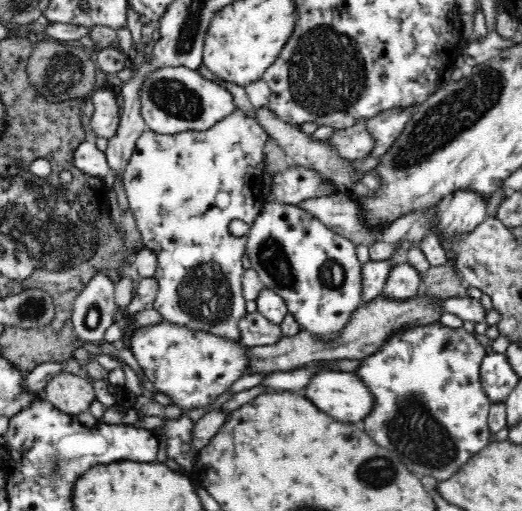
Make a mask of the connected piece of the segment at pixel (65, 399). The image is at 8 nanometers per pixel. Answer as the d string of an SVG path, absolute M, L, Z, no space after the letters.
M63 371L43 388L44 399L64 414L76 416L90 410L96 395L91 382L77 374Z

